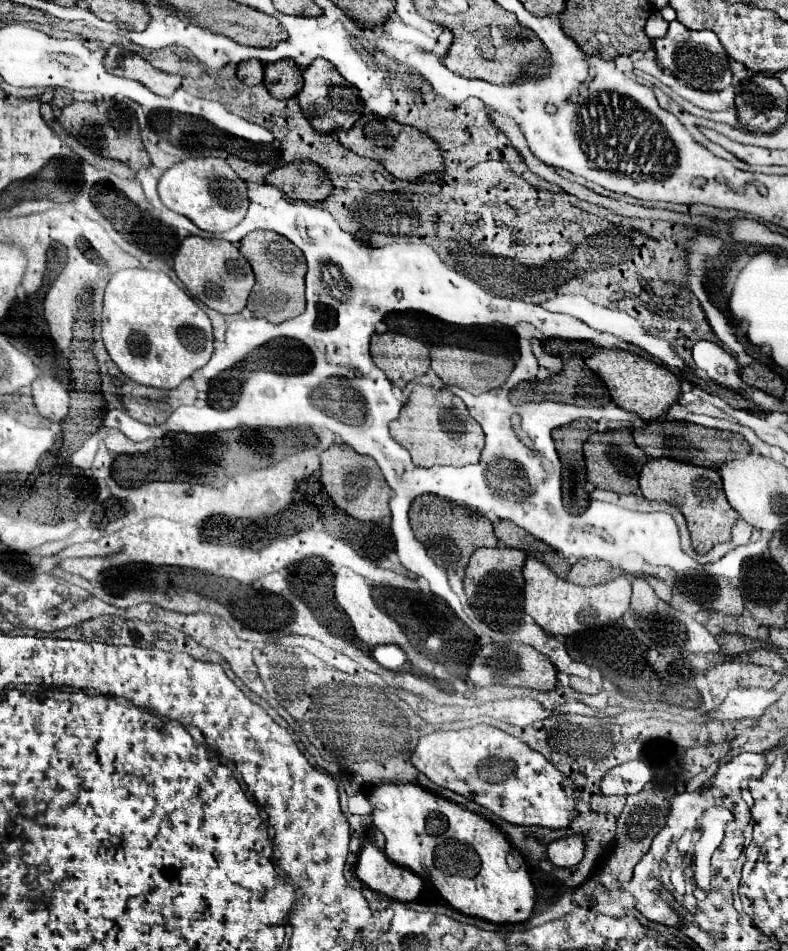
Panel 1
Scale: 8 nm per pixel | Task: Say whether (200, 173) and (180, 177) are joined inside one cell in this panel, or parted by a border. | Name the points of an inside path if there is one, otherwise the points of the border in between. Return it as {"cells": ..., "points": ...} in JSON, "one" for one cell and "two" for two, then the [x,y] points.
{"cells":"one","points":[[181,170]]}

